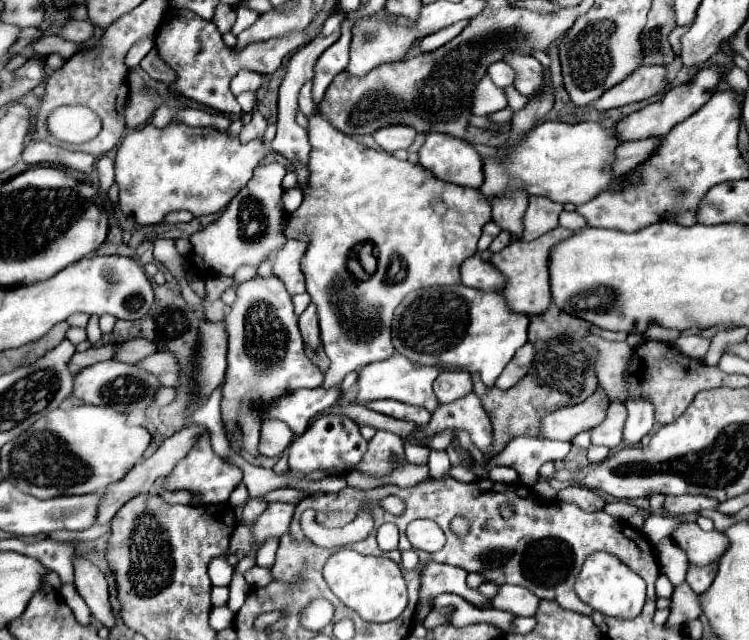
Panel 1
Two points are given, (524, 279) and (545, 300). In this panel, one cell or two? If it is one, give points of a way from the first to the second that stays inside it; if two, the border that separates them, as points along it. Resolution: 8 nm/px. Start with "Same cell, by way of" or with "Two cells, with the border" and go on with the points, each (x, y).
Same cell, by way of (537, 288)

